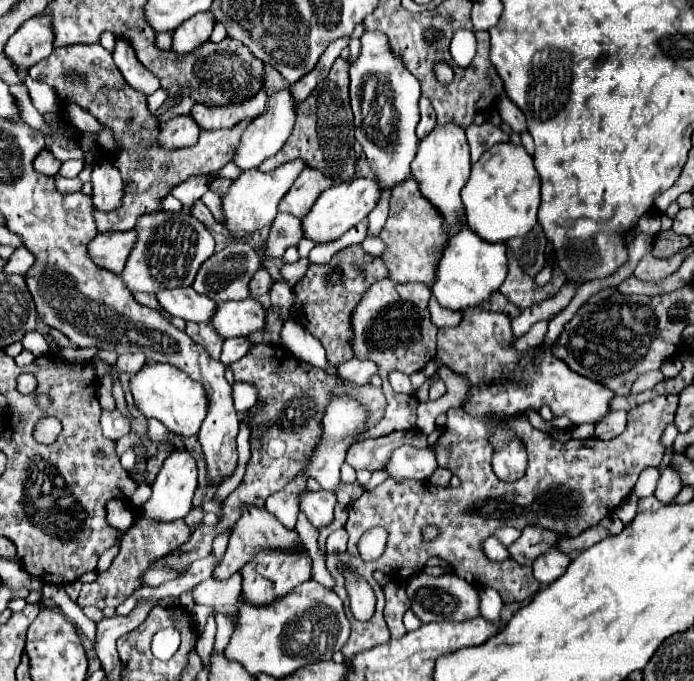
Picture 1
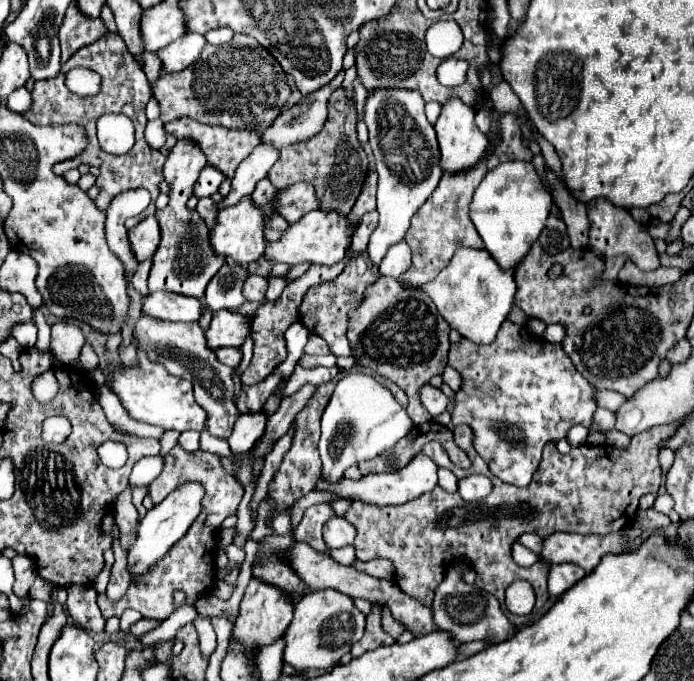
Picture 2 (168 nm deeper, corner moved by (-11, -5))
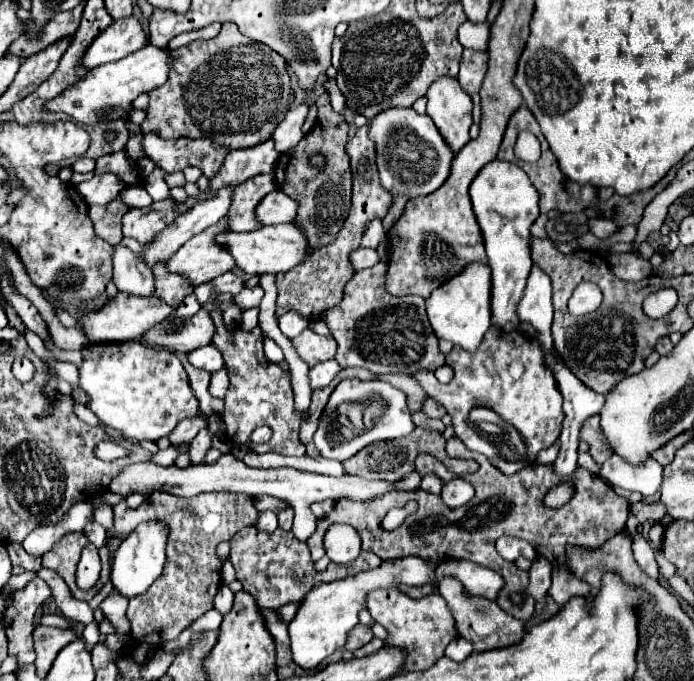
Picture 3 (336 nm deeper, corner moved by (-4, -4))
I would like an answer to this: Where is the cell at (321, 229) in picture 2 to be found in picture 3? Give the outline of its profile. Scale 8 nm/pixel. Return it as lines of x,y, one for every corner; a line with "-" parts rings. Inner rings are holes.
295,222
277,224
277,226
263,226
255,232
227,232
217,236
217,242
223,244
235,258
237,268
241,268
247,274
279,274
287,272
293,266
305,262
313,250
309,250
309,242
305,242
305,234
301,234
301,228

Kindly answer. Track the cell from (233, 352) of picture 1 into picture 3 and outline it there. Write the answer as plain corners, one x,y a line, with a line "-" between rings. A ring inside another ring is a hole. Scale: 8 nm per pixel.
209,344
209,346
201,346
193,352
189,352
189,362
195,368
203,368
207,372
215,372
219,368
223,368
223,358
221,358
221,350
217,350
217,346

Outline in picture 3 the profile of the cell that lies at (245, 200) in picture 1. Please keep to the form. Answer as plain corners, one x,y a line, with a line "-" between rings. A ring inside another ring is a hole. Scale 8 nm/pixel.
221,218
217,226
209,226
201,234
195,234
173,258
169,258
167,268
171,272
179,272
191,280
193,286
211,282
213,278
229,272
235,268
233,256
223,246
217,246
215,236
225,234
229,230
229,218

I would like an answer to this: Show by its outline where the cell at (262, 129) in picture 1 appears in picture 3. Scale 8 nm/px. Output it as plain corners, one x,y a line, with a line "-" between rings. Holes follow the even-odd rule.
223,186
213,198
197,202
185,214
179,214
151,244
145,244
145,264
153,266
159,260
171,258
191,236
217,224
229,210
235,186

